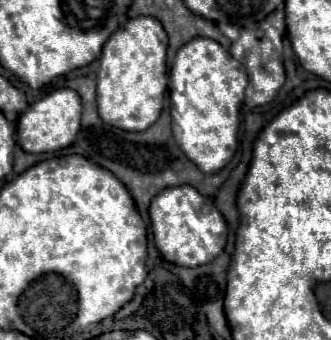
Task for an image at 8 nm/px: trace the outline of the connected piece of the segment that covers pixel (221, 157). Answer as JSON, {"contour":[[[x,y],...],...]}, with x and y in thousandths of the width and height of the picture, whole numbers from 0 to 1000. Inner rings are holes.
{"contour":[[[592,109],[574,126],[550,132],[514,209],[574,215],[568,232],[538,232],[538,244],[556,244],[550,274],[568,291],[568,309],[550,309],[550,321],[532,321],[538,309],[520,309],[526,409],[550,432],[562,462],[604,491],[604,503],[653,509],[677,485],[689,485],[719,432],[713,391],[725,362],[725,309],[749,256],[749,221],[737,197],[665,126],[622,109]],[[622,209],[647,209],[647,244],[634,232],[634,215]]]}

